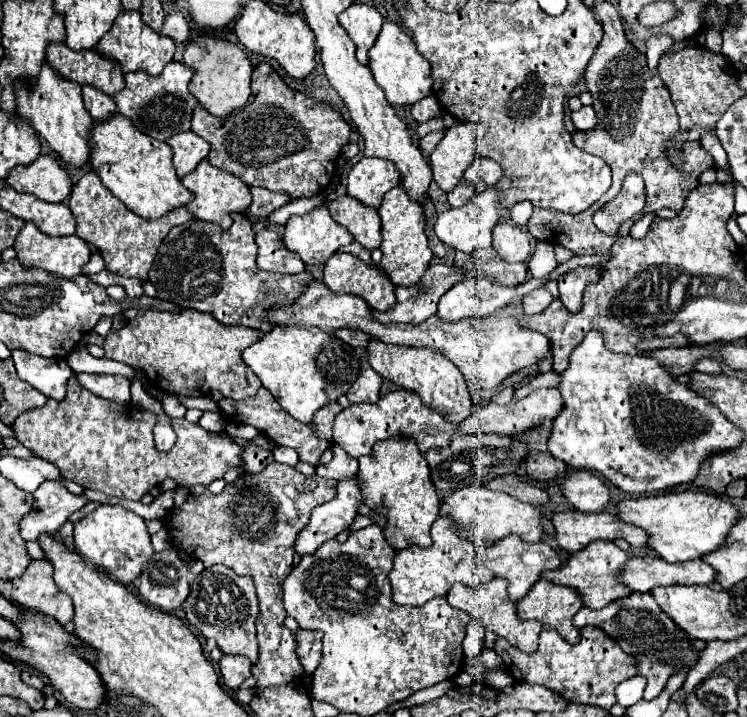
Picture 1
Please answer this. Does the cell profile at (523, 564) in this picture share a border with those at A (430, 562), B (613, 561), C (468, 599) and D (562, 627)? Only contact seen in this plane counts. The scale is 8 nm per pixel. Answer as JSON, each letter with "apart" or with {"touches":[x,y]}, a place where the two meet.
{"A":{"touches":[483,564]},"B":{"touches":[552,570]},"C":{"touches":[506,588]},"D":{"touches":[529,590]}}

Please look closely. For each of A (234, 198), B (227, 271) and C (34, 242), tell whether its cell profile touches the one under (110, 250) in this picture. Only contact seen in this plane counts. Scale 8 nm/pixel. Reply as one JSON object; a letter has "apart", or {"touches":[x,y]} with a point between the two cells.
{"A":{"touches":[189,211]},"B":{"touches":[161,243]},"C":{"touches":[84,239]}}

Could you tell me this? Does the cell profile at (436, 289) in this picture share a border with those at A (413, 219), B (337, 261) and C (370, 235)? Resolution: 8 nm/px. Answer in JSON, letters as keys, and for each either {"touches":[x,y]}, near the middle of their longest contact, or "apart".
{"A":{"touches":[416,282]},"B":{"touches":[390,308]},"C":"apart"}

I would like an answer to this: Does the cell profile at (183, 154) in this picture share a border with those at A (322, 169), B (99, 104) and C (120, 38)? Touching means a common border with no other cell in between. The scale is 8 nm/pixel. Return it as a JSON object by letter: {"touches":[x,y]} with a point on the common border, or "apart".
{"A":{"touches":[204,139]},"B":"apart","C":"apart"}

